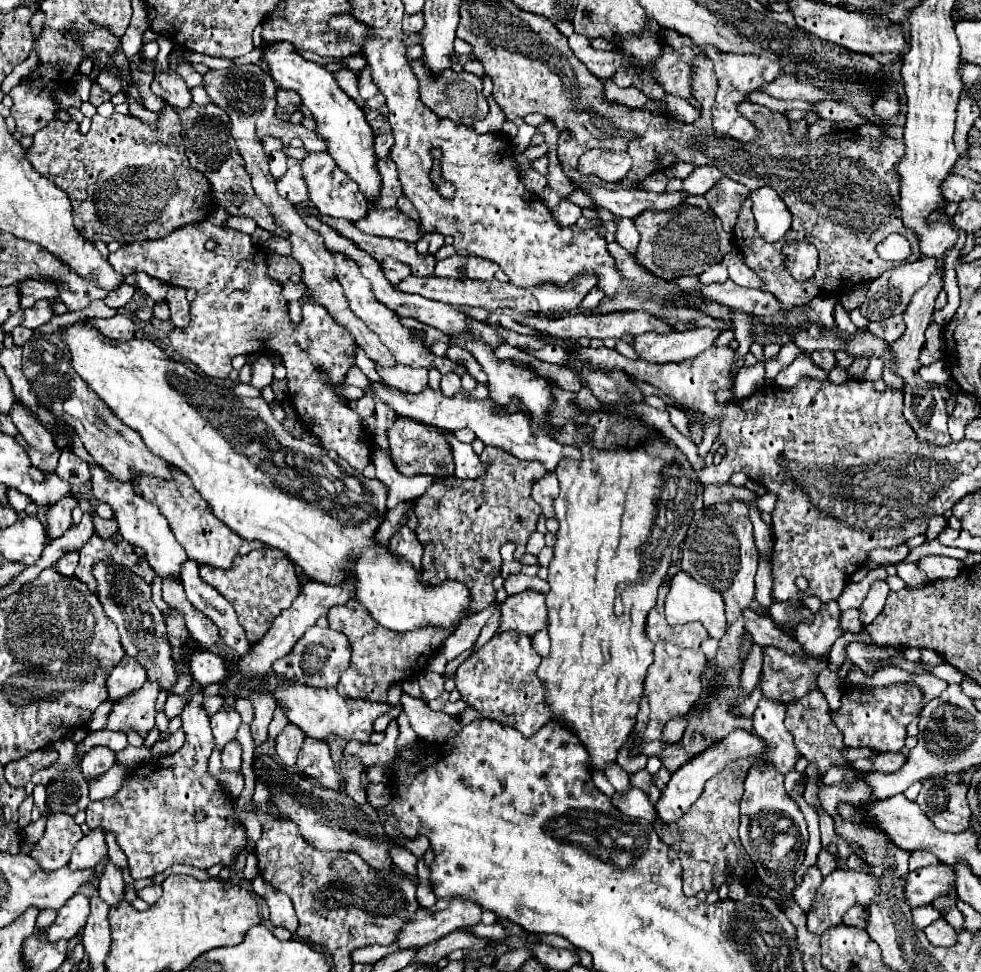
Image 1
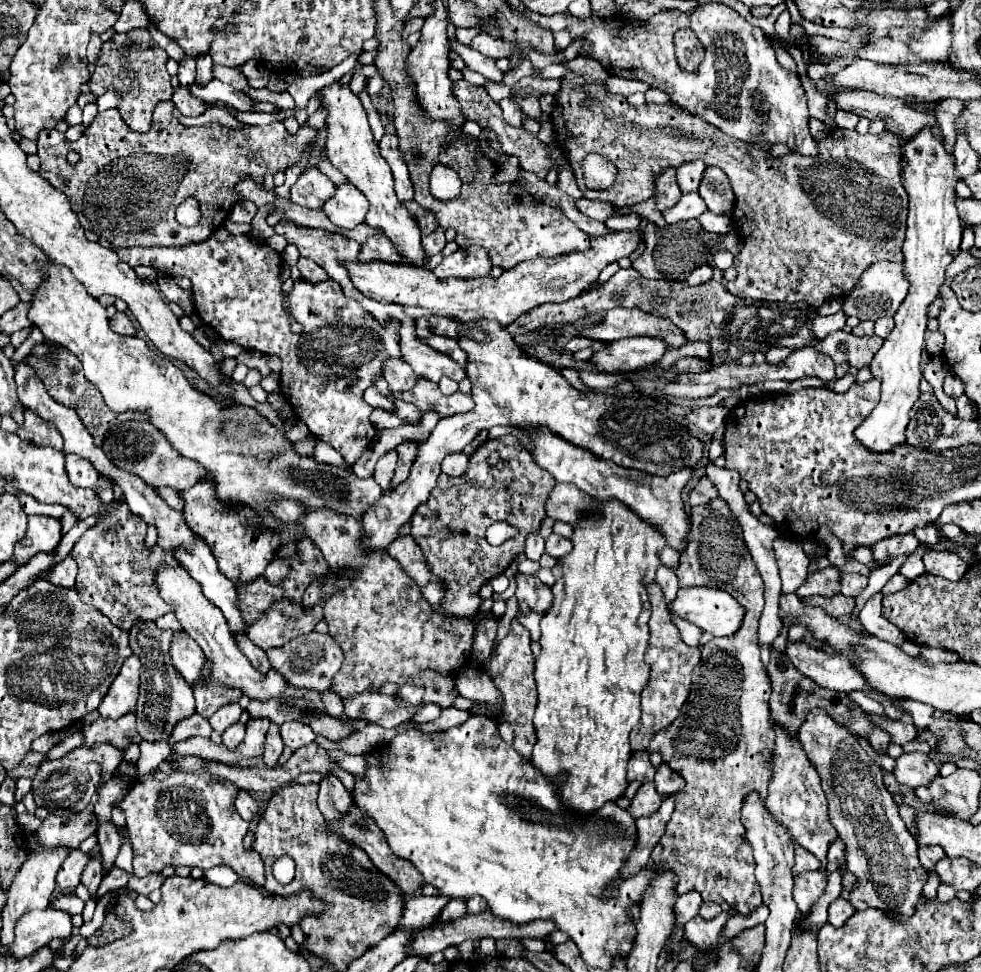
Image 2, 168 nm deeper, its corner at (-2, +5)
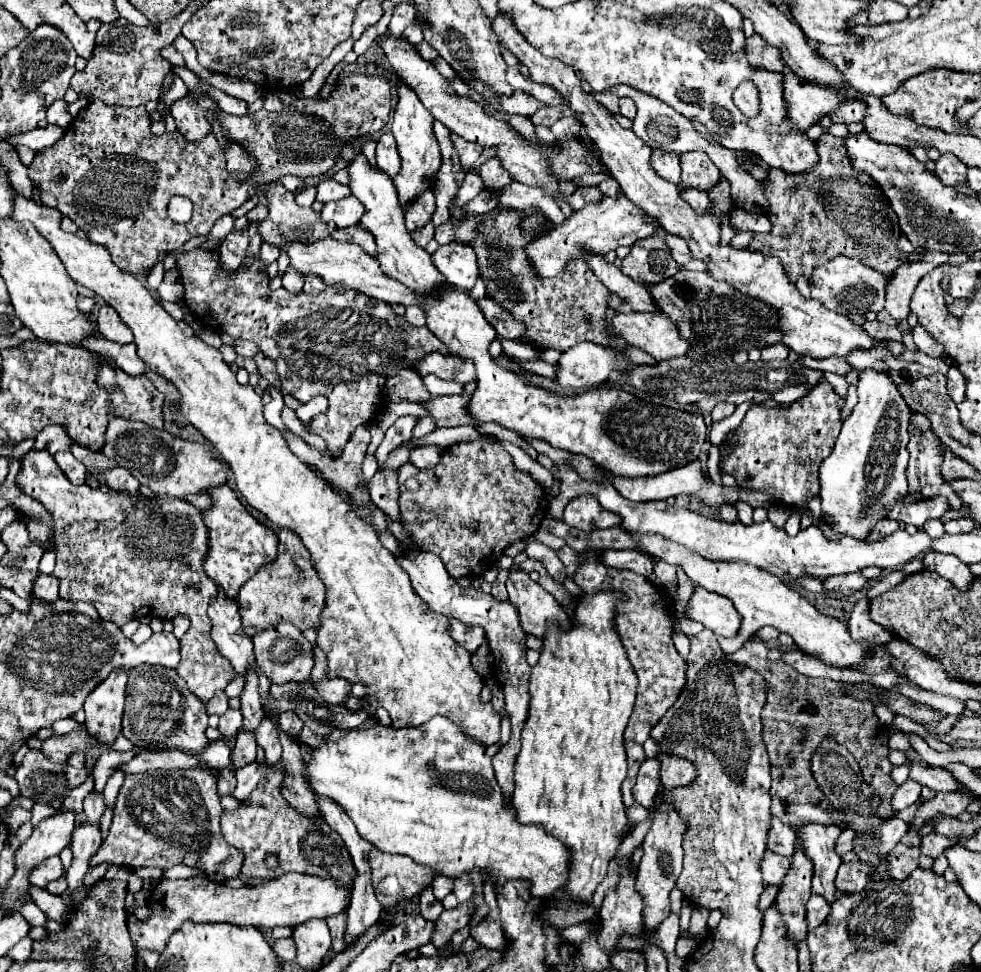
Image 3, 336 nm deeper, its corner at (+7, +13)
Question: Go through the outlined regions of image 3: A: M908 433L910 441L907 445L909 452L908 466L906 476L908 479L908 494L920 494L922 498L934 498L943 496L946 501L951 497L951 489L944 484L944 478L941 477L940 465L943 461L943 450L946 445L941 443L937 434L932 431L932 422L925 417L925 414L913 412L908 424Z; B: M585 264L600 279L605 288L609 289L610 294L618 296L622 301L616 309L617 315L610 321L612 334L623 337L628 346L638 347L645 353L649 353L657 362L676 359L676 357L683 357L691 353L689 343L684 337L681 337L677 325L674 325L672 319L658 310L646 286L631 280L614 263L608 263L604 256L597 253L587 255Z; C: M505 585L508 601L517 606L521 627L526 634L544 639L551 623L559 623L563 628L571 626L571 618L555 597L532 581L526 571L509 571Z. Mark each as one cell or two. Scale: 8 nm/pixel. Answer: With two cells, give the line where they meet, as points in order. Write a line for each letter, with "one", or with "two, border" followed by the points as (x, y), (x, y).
A: one
B: two, border (659, 311), (633, 311), (617, 314)
C: one

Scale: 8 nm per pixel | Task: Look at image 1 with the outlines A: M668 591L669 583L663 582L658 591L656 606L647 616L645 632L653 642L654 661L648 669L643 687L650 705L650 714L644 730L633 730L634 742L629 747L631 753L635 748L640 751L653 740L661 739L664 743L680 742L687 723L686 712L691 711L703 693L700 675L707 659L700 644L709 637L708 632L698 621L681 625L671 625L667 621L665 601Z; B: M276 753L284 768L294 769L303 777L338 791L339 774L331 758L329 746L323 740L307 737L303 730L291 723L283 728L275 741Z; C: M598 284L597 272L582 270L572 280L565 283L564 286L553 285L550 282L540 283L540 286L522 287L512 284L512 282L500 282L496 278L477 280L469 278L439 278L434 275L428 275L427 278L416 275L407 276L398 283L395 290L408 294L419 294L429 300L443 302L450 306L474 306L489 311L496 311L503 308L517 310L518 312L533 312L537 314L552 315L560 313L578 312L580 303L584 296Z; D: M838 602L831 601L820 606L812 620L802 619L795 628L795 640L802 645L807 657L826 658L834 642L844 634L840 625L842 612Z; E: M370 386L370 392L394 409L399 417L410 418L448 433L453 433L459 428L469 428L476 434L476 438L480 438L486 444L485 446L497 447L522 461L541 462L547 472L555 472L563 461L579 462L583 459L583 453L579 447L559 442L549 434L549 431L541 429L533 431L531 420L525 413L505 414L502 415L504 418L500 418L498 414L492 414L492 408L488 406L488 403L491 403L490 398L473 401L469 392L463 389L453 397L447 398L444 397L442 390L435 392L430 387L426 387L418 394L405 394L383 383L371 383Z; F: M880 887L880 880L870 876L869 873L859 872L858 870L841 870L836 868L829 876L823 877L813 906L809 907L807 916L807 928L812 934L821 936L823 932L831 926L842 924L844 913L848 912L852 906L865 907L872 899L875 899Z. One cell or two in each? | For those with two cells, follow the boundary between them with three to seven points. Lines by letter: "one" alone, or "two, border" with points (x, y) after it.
A: two, border (685, 715), (672, 719), (661, 731), (661, 738)
B: two, border (306, 736), (298, 750), (295, 768)
C: one
D: one
E: one
F: one

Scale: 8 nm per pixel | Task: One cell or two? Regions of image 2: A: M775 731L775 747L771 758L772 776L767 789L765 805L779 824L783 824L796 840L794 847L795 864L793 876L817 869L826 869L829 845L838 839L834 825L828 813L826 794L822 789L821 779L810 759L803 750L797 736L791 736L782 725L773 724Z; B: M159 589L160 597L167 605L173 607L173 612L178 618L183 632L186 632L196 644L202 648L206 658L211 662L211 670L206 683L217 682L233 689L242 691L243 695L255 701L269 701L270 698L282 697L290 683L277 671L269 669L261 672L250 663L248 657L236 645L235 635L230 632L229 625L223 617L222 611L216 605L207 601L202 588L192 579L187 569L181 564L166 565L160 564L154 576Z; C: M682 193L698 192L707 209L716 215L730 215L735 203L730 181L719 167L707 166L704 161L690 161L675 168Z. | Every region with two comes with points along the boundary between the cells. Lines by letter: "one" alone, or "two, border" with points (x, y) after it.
A: two, border (797, 844), (809, 850), (819, 860), (821, 867)
B: one
C: two, border (707, 166), (702, 173), (697, 191)

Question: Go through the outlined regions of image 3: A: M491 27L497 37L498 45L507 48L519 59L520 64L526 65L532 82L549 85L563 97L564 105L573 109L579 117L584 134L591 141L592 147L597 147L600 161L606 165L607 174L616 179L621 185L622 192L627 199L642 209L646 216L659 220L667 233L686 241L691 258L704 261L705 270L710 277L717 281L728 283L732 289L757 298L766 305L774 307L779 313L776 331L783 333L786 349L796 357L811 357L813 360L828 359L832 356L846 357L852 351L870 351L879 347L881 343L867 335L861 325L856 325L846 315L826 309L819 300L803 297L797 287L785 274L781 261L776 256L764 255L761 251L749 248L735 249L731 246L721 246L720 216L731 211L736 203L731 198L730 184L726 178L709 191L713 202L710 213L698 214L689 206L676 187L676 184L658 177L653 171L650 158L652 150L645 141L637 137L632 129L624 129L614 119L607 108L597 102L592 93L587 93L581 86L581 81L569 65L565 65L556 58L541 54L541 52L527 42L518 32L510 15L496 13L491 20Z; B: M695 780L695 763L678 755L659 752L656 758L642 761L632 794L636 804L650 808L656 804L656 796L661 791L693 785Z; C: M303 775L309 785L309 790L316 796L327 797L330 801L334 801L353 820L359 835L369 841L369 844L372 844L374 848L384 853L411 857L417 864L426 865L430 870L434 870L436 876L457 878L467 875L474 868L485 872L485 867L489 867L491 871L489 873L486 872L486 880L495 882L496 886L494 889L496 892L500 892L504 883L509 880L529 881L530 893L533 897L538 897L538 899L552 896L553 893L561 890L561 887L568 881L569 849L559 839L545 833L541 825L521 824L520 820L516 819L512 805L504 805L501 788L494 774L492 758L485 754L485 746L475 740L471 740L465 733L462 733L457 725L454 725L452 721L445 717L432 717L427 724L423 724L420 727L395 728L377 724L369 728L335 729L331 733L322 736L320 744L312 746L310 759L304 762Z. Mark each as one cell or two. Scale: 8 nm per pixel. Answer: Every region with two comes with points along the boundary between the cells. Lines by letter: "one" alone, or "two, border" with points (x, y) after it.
A: one
B: two, border (656, 757), (660, 763), (659, 780), (663, 789)
C: one

